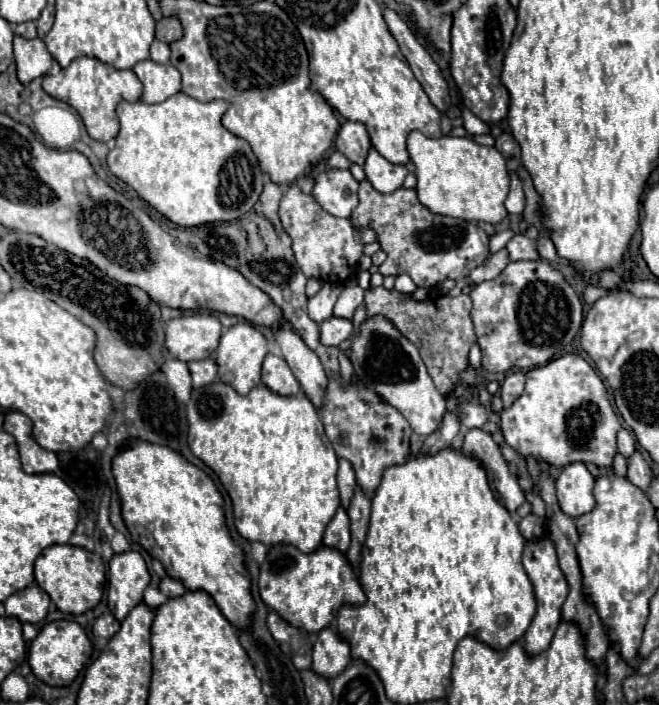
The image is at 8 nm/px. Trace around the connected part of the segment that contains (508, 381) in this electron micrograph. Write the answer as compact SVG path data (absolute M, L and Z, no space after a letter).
M513 372L505 378L503 386L501 386L501 400L503 400L503 408L509 408L523 392L525 388L525 374L523 372Z

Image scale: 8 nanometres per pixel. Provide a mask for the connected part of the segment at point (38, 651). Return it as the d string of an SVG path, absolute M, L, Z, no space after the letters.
M55 620L49 622L47 626L41 628L41 632L37 634L37 638L33 640L31 648L29 648L29 666L33 670L33 674L53 686L65 686L71 680L75 680L75 676L89 664L91 660L91 642L85 634L85 630L71 620Z

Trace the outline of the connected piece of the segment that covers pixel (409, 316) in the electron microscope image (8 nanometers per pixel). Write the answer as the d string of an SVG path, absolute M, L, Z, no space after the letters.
M375 288L365 292L365 304L367 304L367 316L375 316L375 314L387 316L403 332L403 336L407 336L419 348L419 354L437 390L443 396L451 394L455 386L455 376L459 376L459 372L467 366L469 348L477 340L469 316L471 298L467 294L459 294L455 298L439 296L439 298L429 298L425 302L417 302L413 296L405 300L403 294L395 290L389 292L385 288Z

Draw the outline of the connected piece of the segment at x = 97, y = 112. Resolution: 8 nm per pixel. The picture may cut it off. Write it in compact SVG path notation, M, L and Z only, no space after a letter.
M79 56L59 74L43 76L43 90L49 96L73 106L83 118L83 124L93 140L109 142L119 132L119 120L115 114L117 104L121 100L139 100L143 92L143 84L139 82L133 70L117 70L97 58Z

